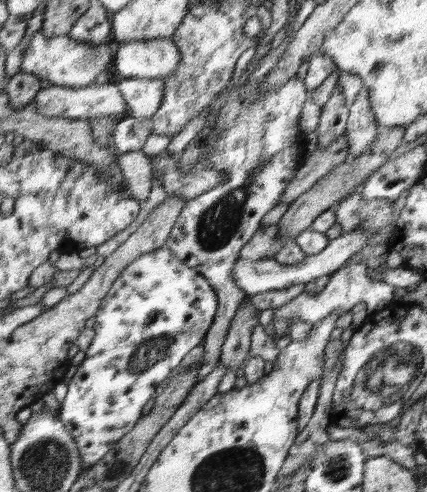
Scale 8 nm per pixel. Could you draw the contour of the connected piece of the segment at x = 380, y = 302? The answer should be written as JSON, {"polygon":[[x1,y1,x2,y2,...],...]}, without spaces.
{"polygon":[[349,261,343,268,336,270,335,273,330,275,329,282,327,282,321,292,309,294,303,291,299,296,287,302,287,304,275,309,272,324,266,332,267,336,271,335,273,340,278,341,289,334,289,326,293,326,293,323,297,322,297,320,299,322,303,320,303,322,309,322,314,325,327,318,330,312,338,310,342,310,344,313,348,312,358,302,365,302,367,304,369,315,374,314,376,311,386,310,389,304,393,304,391,302,393,300,393,292,395,292,395,288,391,288,390,284,382,280,369,280,367,266,363,262,355,264,354,261]]}

